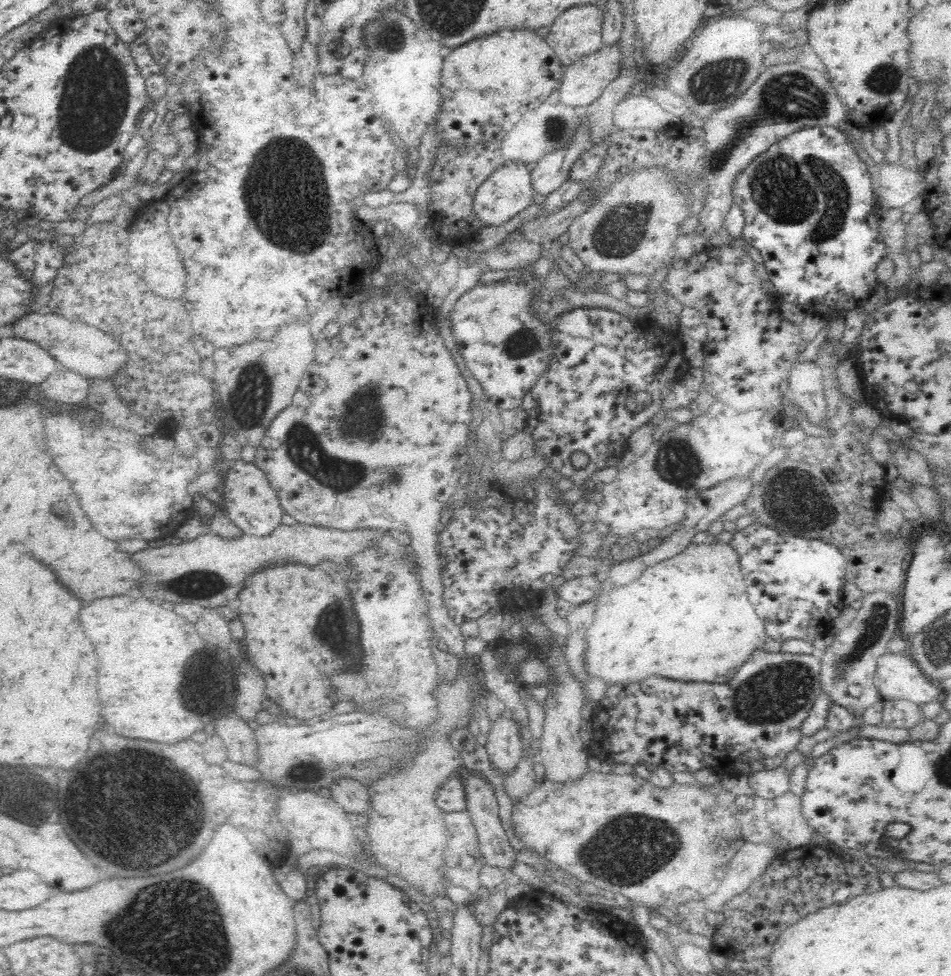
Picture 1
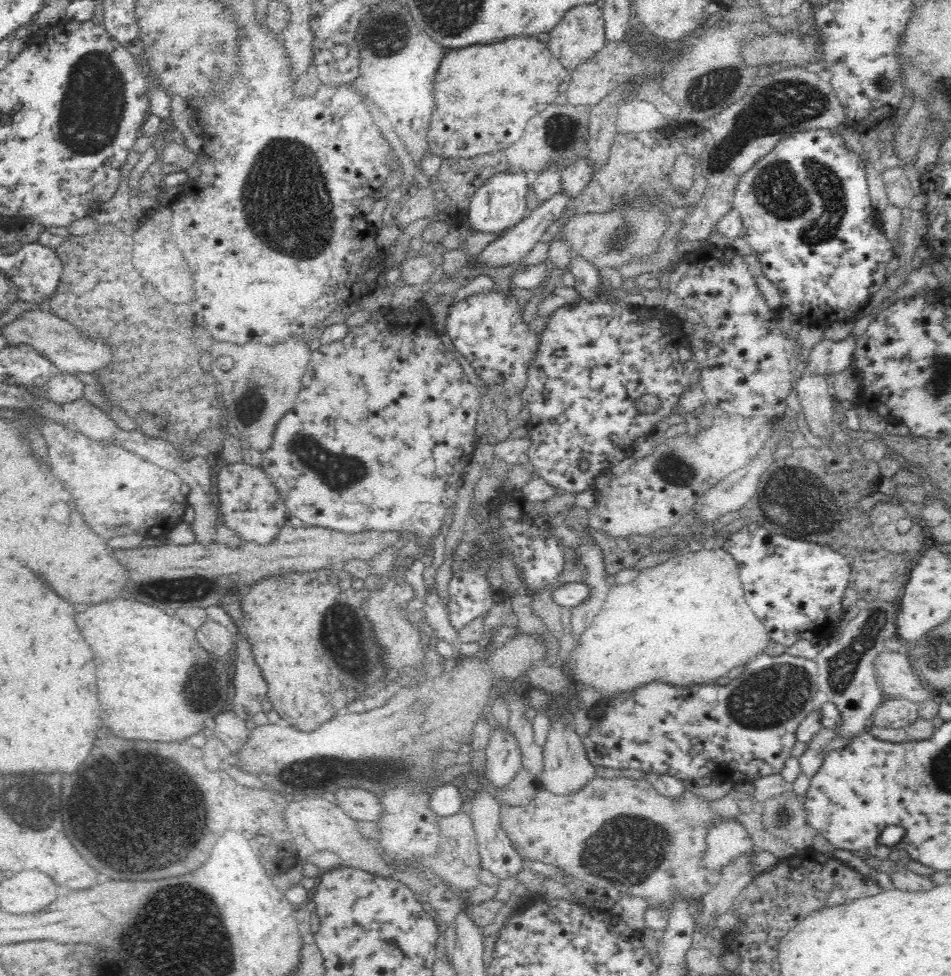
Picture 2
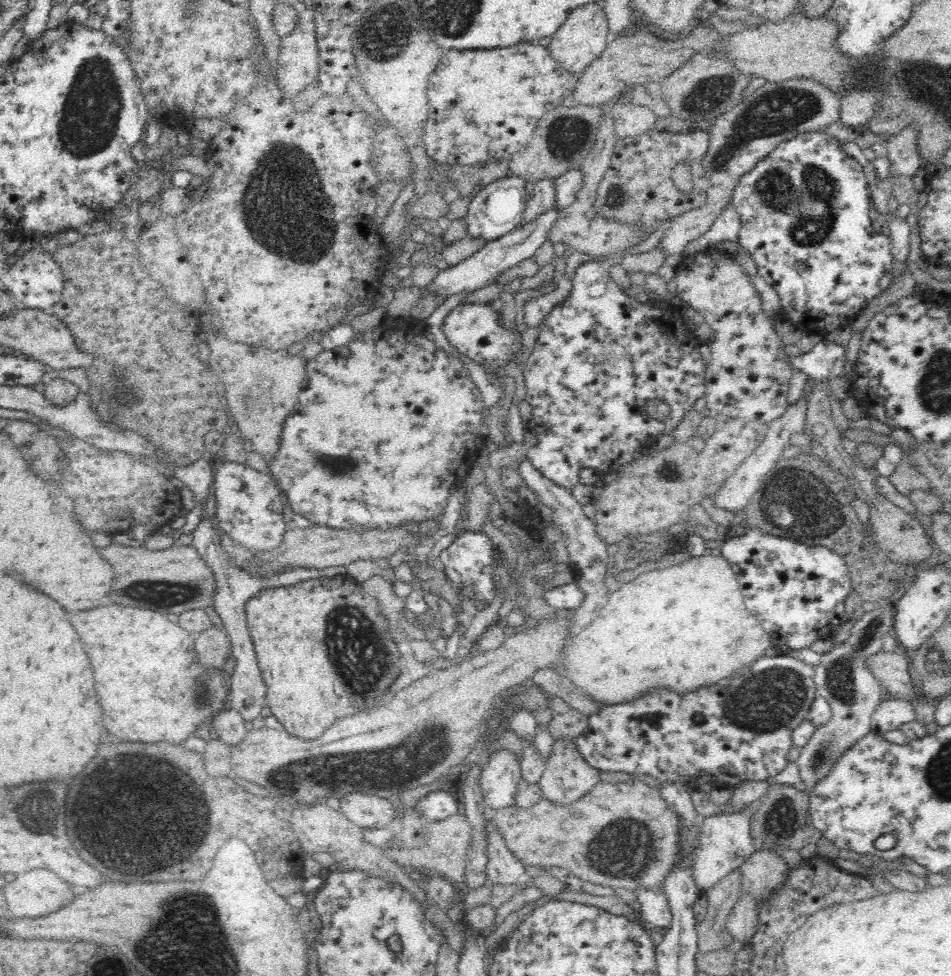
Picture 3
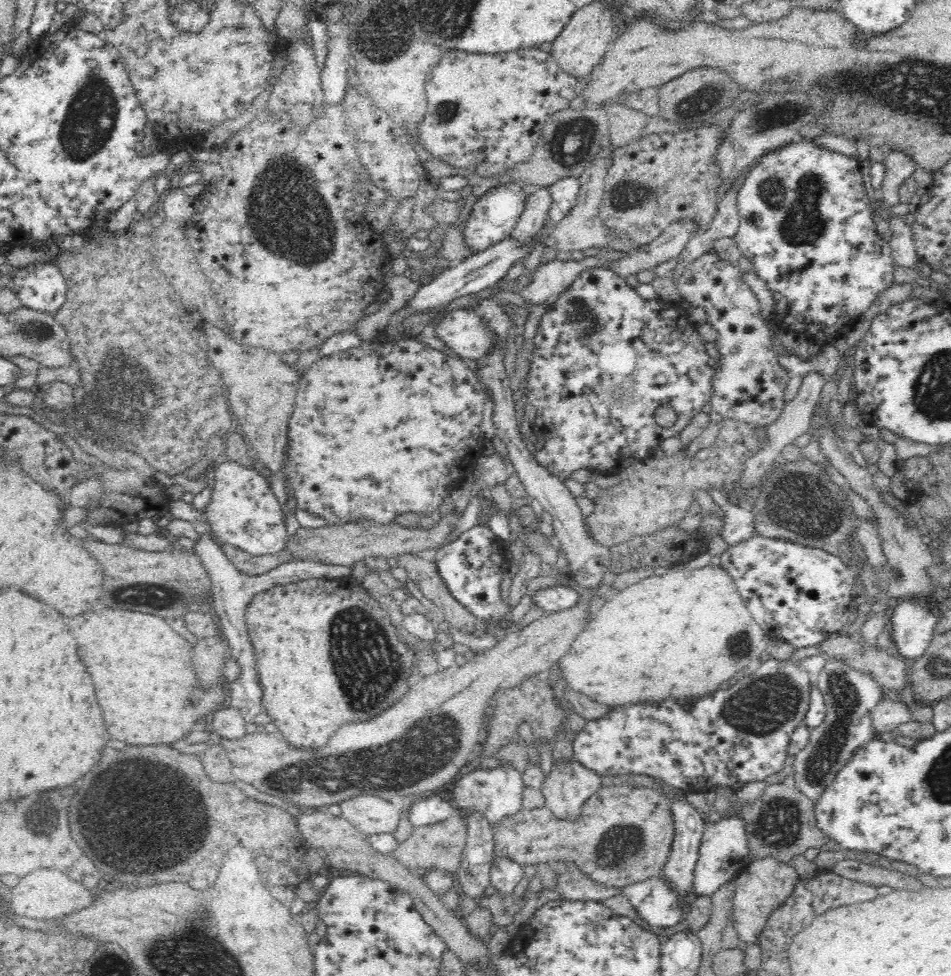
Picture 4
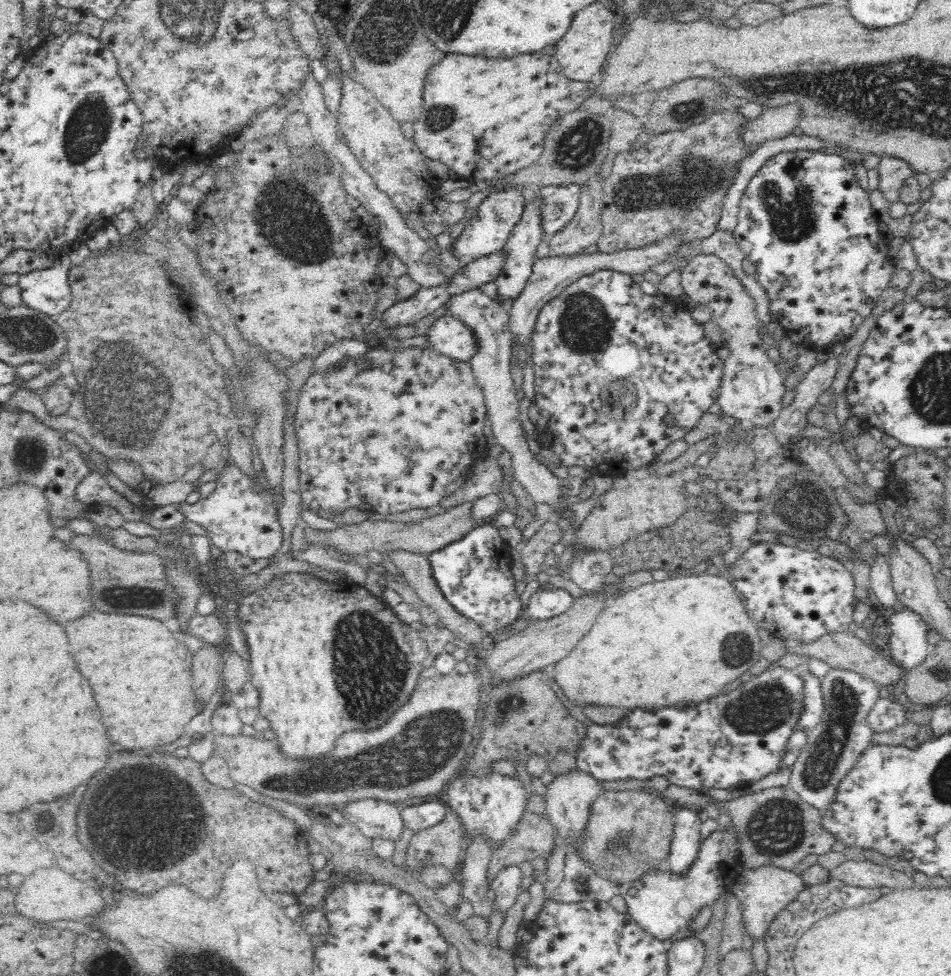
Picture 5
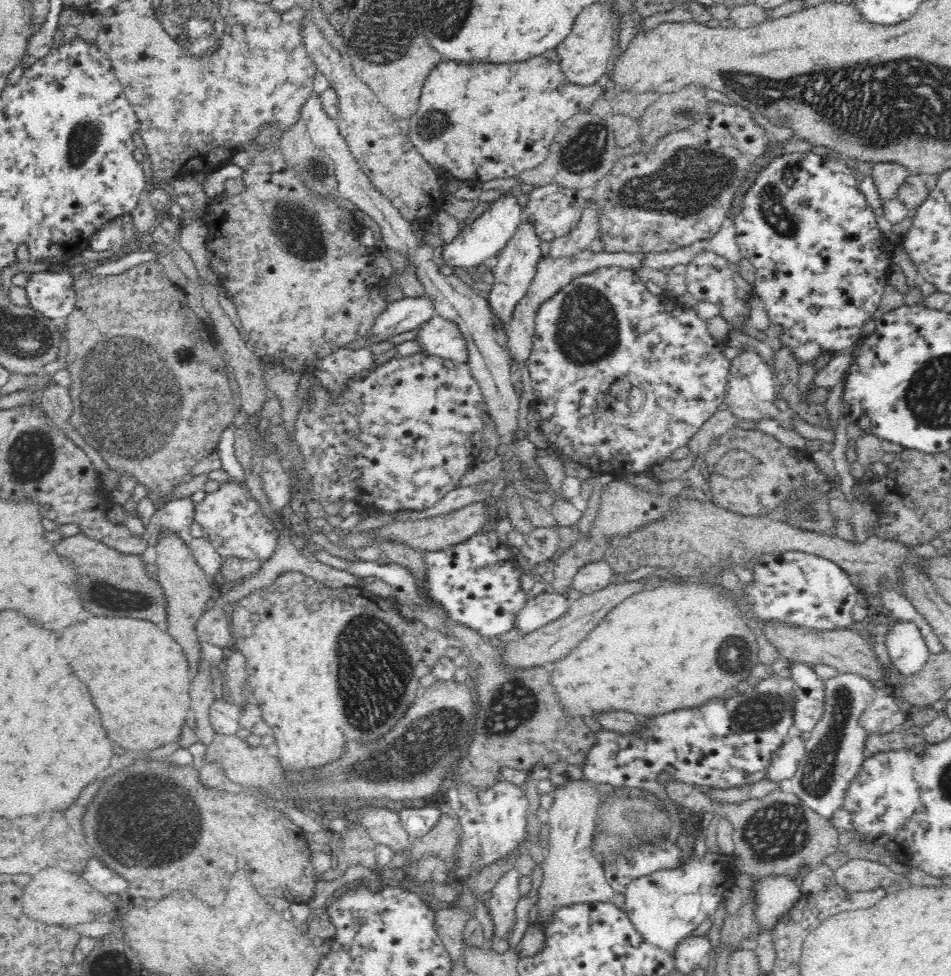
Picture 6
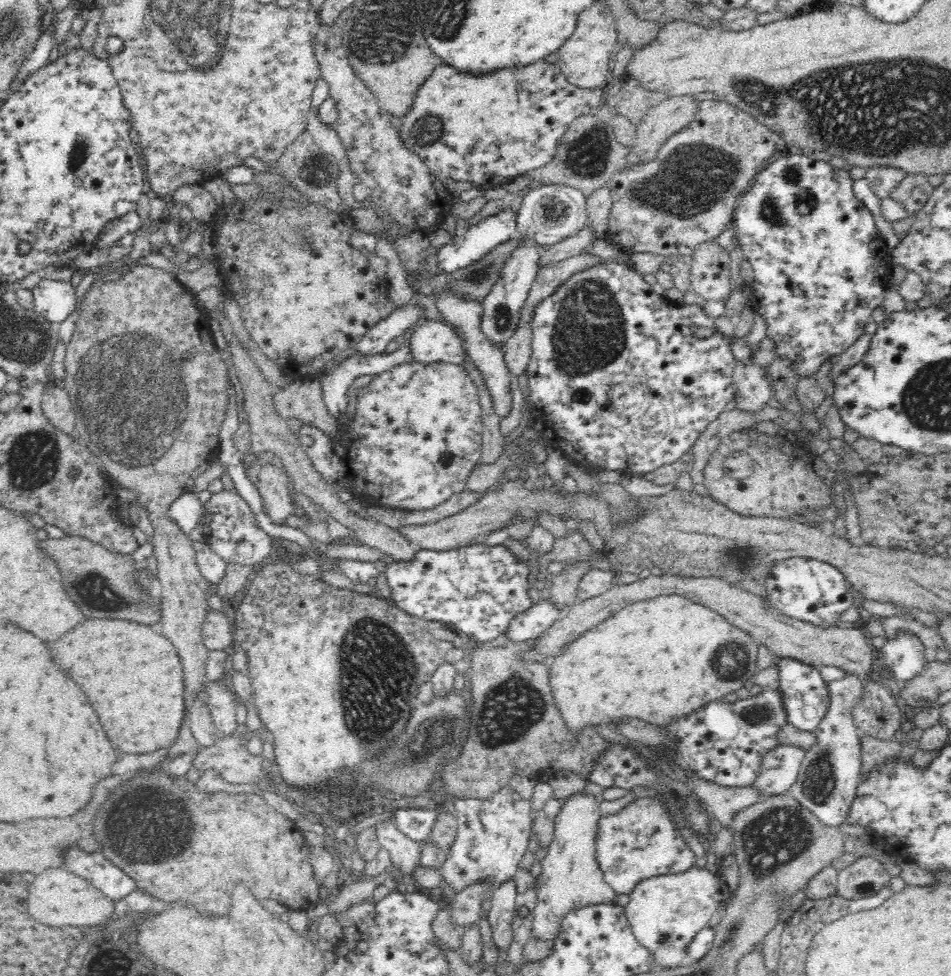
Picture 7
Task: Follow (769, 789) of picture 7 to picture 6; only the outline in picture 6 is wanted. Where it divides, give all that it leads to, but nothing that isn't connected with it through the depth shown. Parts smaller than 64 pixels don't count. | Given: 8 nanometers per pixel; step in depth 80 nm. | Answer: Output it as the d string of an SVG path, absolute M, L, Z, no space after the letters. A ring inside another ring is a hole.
M793 733L778 752L776 760L771 765L771 771L768 772L770 776L766 777L766 780L785 784L788 782L795 774L800 760L805 757L805 740L805 734Z

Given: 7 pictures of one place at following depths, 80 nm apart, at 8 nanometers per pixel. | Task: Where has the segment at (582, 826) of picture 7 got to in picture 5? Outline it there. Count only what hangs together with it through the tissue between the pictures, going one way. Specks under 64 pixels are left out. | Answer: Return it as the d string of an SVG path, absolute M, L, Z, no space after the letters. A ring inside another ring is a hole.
M568 770L560 776L552 778L552 782L546 786L546 814L548 819L556 827L556 848L552 855L546 858L548 862L545 874L546 898L558 902L580 902L580 901L604 901L609 900L618 893L617 887L600 878L589 868L588 864L579 862L576 843L580 830L586 824L589 807L602 791L601 781L594 775L578 770Z

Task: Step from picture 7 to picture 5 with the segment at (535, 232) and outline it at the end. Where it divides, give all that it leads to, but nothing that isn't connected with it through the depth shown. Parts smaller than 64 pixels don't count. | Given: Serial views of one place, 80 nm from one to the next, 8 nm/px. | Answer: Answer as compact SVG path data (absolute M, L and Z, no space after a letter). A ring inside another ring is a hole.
M568 183L544 186L539 191L539 196L544 197L542 230L553 235L572 220L579 205L581 187Z

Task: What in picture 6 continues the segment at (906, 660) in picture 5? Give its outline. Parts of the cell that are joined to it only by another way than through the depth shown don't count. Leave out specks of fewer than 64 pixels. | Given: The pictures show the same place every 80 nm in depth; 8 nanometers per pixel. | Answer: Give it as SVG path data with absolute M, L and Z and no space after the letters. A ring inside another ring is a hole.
M898 619L885 636L885 646L897 674L911 675L922 670L931 652L920 633L920 628L910 620Z

